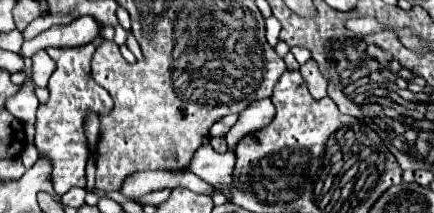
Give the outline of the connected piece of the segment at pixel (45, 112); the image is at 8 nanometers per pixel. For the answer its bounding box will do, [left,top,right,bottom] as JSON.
[36,34,112,194]

